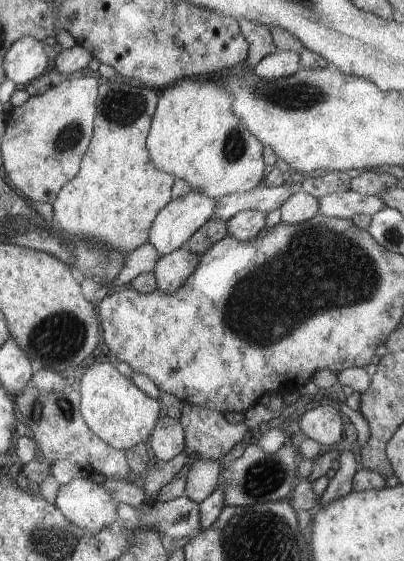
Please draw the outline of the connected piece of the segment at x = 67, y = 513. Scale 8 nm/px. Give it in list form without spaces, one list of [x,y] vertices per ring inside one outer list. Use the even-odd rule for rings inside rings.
[[[73,478],[60,485],[54,505],[69,522],[91,534],[107,530],[117,520],[117,504],[91,478]]]

